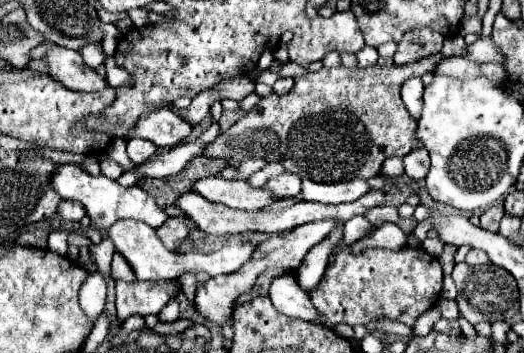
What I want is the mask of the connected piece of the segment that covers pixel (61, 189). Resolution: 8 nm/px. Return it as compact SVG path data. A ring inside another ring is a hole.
M59 164L59 166L55 166L53 176L51 176L51 188L63 200L81 202L85 212L89 214L89 218L93 220L93 224L97 228L111 228L111 224L115 224L115 220L121 220L121 218L133 218L133 220L149 224L151 228L159 228L169 218L163 212L163 208L155 204L155 198L149 196L139 186L123 188L115 180L111 180L111 178L107 178L103 174L101 176L91 176L89 172L85 172L77 164Z

